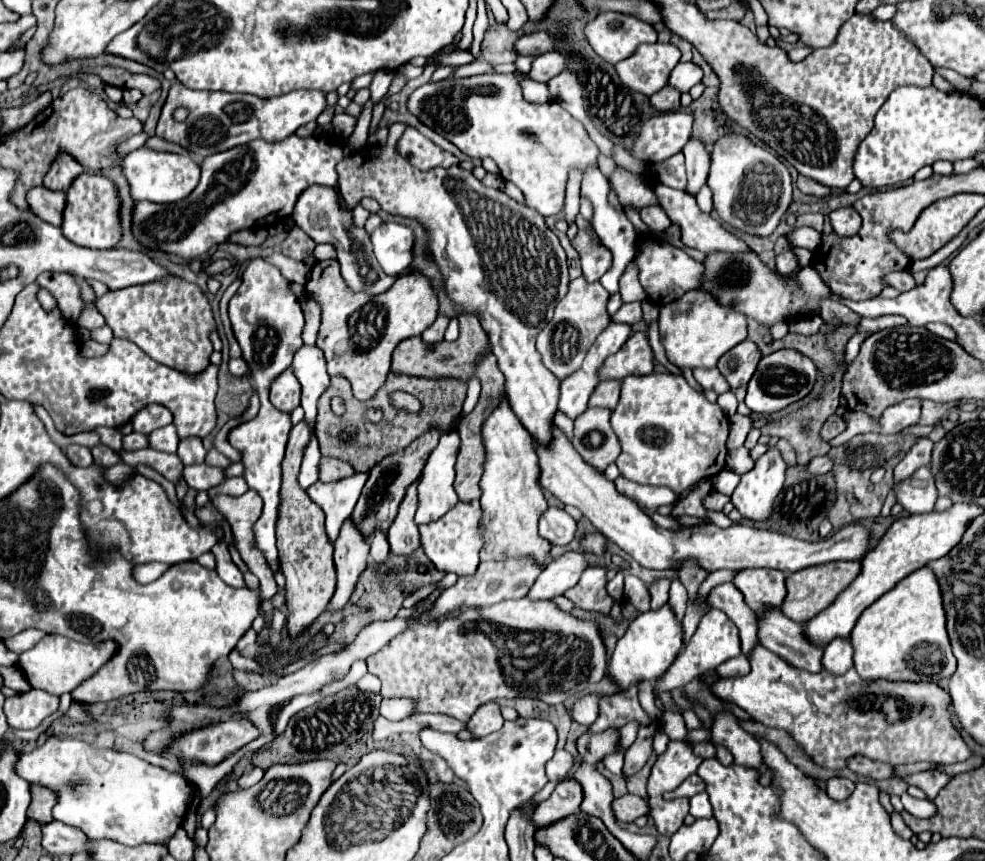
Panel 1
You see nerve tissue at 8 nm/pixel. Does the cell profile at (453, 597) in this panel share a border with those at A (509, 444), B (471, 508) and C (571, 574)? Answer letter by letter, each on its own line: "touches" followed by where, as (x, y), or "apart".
A: touches (514, 558)
B: touches (472, 572)
C: touches (535, 581)

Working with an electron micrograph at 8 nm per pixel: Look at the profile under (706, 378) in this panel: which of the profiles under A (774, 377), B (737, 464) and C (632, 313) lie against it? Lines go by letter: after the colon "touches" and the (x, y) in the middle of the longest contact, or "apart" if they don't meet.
A: apart
B: apart
C: apart

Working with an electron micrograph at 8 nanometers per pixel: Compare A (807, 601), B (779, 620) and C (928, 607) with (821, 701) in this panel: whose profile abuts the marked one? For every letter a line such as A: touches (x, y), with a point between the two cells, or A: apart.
A: apart
B: touches (789, 663)
C: touches (873, 679)

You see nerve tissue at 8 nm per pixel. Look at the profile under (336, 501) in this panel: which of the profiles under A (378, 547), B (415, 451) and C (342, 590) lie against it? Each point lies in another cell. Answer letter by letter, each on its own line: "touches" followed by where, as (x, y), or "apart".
A: apart
B: touches (360, 494)
C: touches (340, 527)

